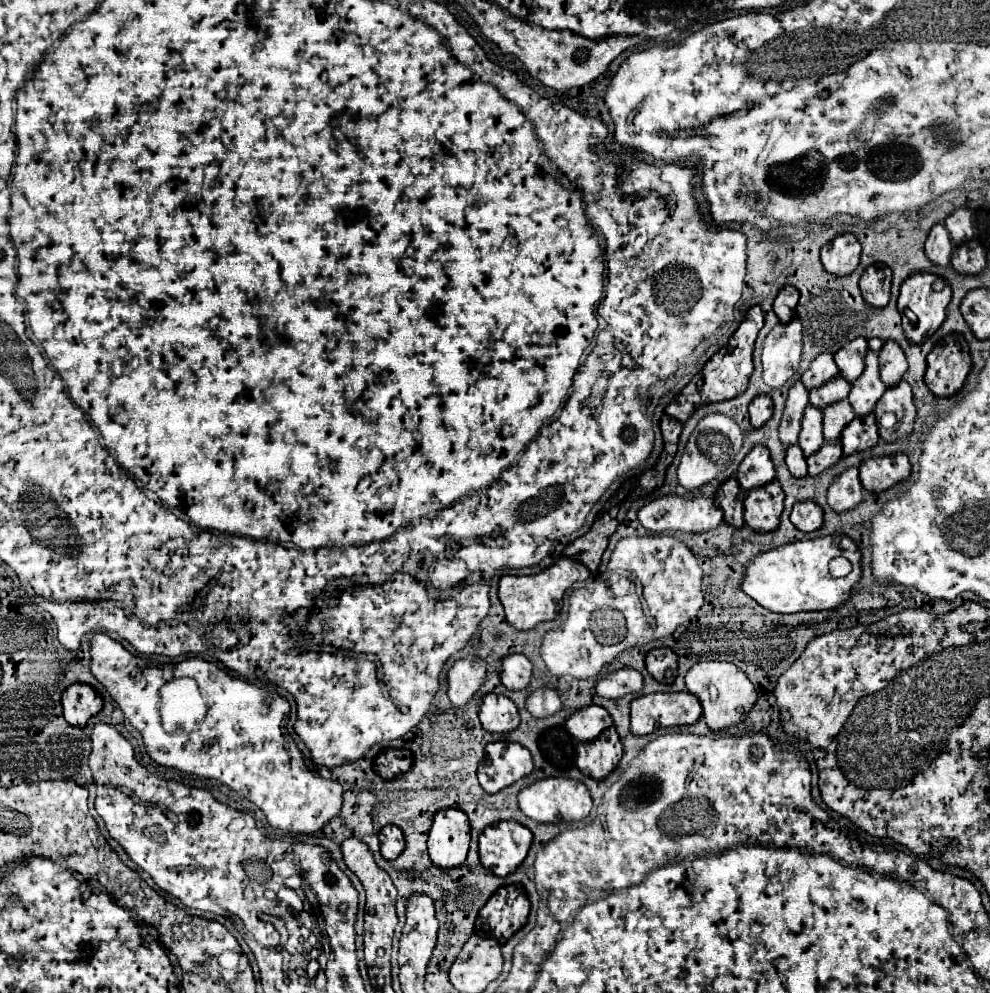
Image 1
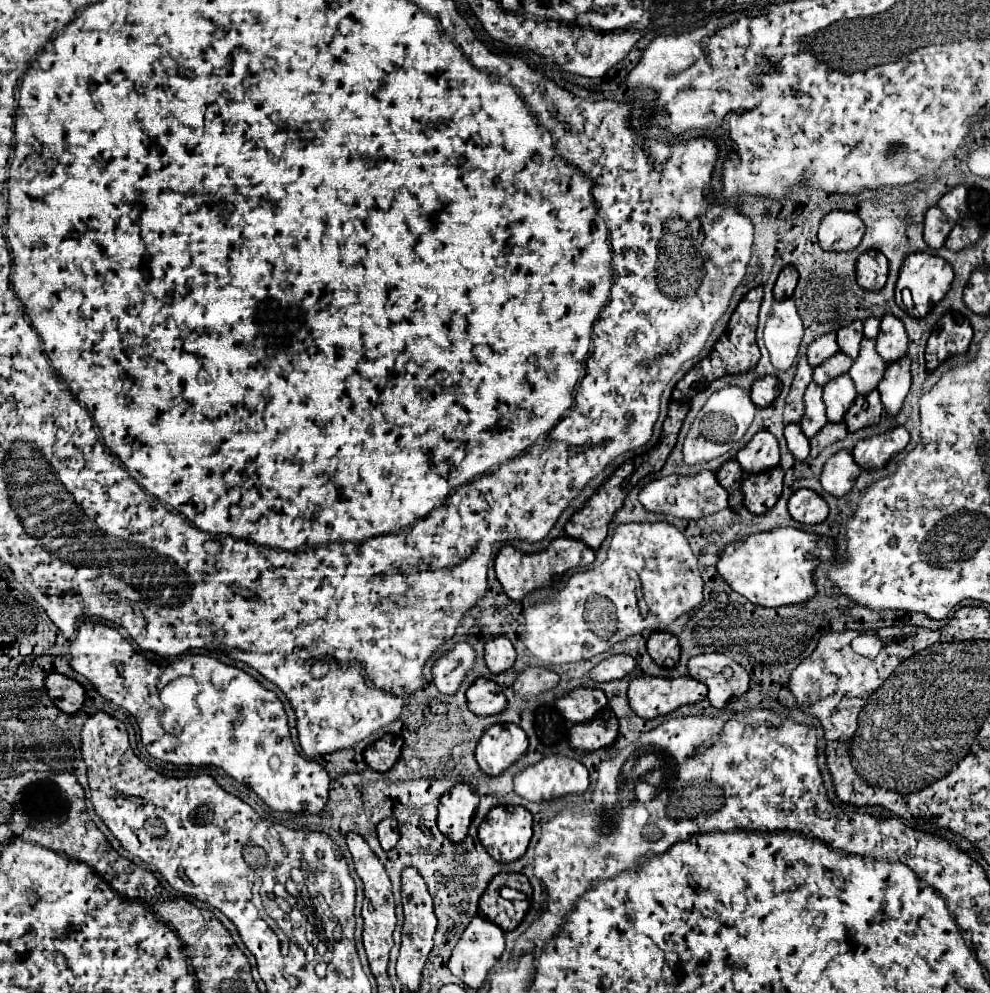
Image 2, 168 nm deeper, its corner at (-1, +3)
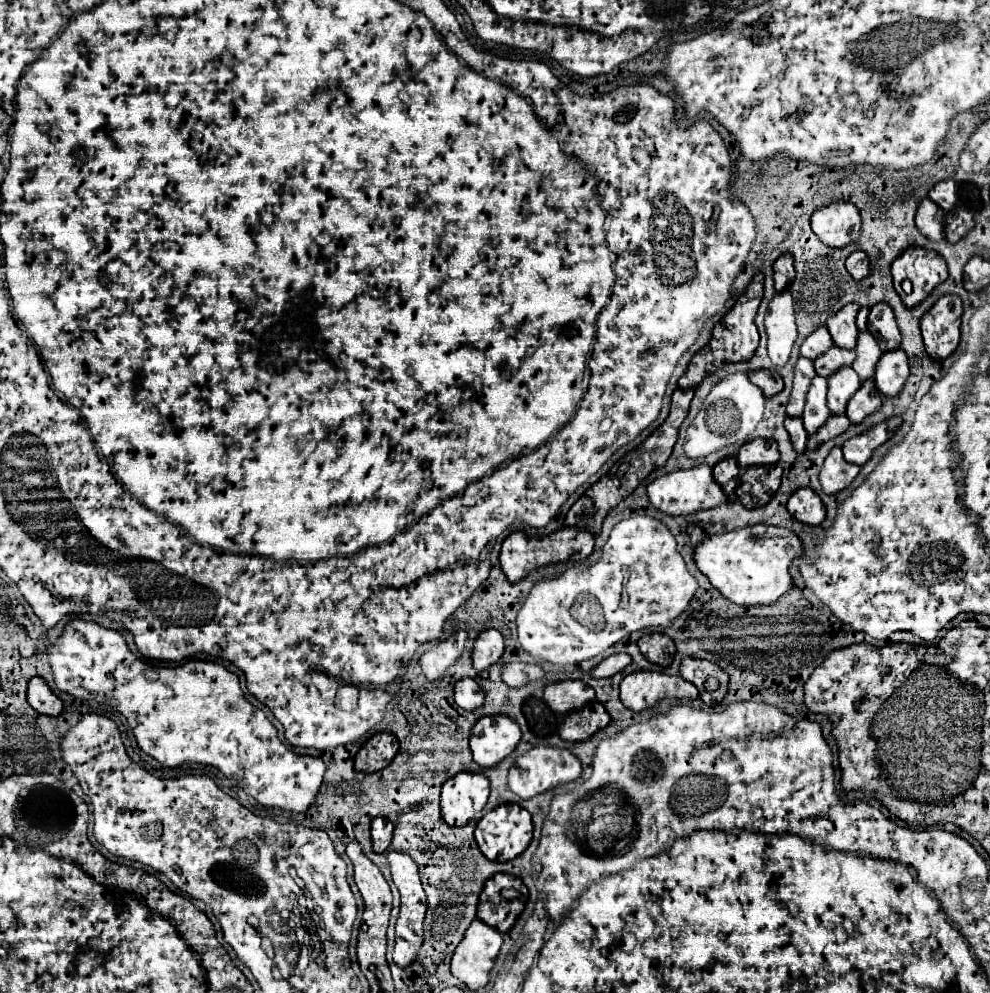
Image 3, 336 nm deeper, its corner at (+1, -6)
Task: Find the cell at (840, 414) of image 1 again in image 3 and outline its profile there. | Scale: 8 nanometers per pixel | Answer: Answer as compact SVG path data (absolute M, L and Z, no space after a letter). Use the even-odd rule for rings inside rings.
M841 366L835 374L829 376L829 394L827 404L831 414L843 414L849 398L859 390L861 380L851 366Z

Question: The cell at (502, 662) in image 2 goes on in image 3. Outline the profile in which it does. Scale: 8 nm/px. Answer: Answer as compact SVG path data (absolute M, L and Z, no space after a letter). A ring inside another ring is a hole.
M483 630L471 650L471 660L475 670L485 670L487 666L495 664L503 654L503 636L499 630Z

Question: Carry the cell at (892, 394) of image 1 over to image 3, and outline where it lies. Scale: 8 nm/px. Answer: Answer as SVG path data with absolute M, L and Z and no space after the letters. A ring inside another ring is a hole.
M901 348L885 352L875 368L875 382L879 386L879 392L885 396L895 396L905 380L909 376L909 366L907 366L907 354L903 354Z

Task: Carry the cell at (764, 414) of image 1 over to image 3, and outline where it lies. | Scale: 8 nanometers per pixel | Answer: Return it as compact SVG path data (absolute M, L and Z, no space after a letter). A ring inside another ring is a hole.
M749 370L749 380L755 382L765 396L775 396L783 390L783 378L775 370Z

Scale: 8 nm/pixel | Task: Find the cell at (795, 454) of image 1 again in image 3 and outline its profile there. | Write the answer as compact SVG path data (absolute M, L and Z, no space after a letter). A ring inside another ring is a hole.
M787 416L785 418L785 428L791 436L791 442L795 446L795 450L805 450L805 442L807 442L807 430L803 426L803 420L801 418L791 418Z

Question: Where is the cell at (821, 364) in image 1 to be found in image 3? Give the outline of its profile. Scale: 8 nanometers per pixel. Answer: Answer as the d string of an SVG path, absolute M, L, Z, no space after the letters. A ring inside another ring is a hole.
M819 326L815 328L807 338L805 342L801 344L801 354L809 360L813 360L815 356L823 354L823 350L829 350L833 346L833 340L831 340L831 334L827 330L827 326Z

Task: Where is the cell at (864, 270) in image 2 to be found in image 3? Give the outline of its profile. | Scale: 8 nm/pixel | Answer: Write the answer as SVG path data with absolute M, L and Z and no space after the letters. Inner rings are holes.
M857 250L853 252L849 258L847 258L847 270L851 272L851 276L855 280L863 280L865 274L869 272L869 258L863 250Z

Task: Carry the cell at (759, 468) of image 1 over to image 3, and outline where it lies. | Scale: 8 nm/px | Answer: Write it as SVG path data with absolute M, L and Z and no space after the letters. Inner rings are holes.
M755 438L751 442L745 442L737 454L739 466L755 466L755 464L777 464L779 450L775 440Z

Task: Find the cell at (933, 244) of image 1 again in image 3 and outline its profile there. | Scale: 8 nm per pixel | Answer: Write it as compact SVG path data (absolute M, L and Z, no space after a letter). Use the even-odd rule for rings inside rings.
M923 198L923 202L919 202L915 224L923 234L927 234L927 238L931 240L943 238L943 218L945 218L945 212L939 210L935 202L931 202L929 198Z

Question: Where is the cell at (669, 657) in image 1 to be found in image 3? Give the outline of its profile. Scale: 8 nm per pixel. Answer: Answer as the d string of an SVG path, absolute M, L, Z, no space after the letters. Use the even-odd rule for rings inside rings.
M645 634L639 638L637 642L641 654L653 662L653 664L659 664L659 666L669 666L673 662L673 656L675 656L675 644L673 640L667 636L667 634Z

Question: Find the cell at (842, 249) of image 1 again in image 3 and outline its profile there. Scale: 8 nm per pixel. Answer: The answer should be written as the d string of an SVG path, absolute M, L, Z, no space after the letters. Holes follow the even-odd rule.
M847 200L831 202L813 212L811 228L827 246L843 248L859 238L861 230L859 210Z

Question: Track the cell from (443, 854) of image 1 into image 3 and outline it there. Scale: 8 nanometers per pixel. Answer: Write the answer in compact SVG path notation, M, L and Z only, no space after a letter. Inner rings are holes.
M459 772L441 788L441 814L449 826L465 826L489 796L489 780L481 772Z

